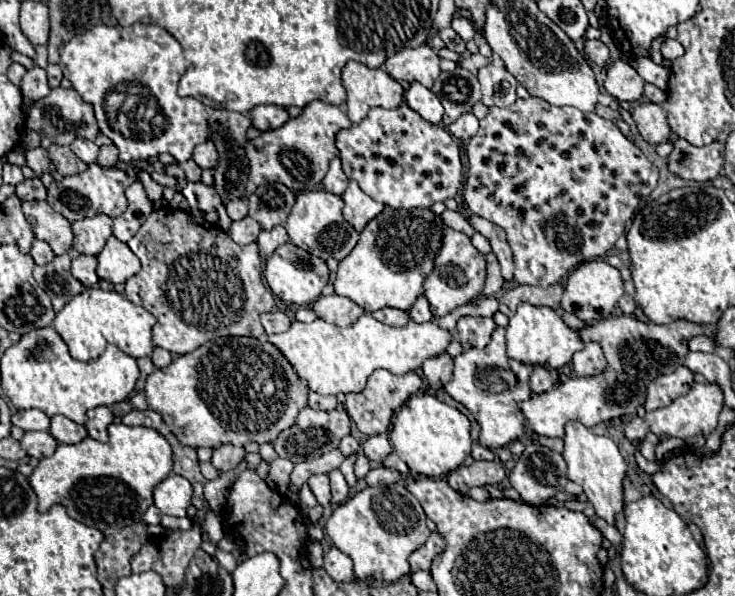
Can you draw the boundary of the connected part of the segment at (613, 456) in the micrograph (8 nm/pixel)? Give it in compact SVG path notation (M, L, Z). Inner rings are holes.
M569 421L565 425L565 449L563 459L567 461L567 477L579 483L595 507L597 515L607 523L615 523L615 513L623 507L623 477L627 473L627 465L617 449L617 445L609 437L599 437L591 433L583 423Z

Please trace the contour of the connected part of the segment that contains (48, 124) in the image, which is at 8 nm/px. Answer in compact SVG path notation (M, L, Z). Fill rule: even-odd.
M55 87L51 89L51 93L45 99L35 101L35 105L31 107L29 115L27 115L27 127L35 129L41 135L41 145L47 147L51 143L57 145L71 145L77 137L95 141L99 135L99 127L97 127L97 119L93 113L93 105L85 103L77 91L73 89L63 89L63 87Z

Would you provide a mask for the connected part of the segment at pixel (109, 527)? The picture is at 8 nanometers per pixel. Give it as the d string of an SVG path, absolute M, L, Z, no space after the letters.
M109 425L109 441L107 443L99 443L91 437L85 437L81 443L75 445L67 445L61 443L57 447L57 451L47 457L41 459L37 463L37 467L33 469L29 483L39 499L39 511L45 513L49 511L51 505L59 503L67 509L67 515L99 529L103 535L111 535L121 531L125 525L133 525L135 521L139 521L143 517L143 513L147 511L149 505L153 505L153 489L157 483L161 483L167 473L171 471L173 461L171 461L171 447L165 441L163 435L159 435L153 429L147 427L127 427L127 425Z

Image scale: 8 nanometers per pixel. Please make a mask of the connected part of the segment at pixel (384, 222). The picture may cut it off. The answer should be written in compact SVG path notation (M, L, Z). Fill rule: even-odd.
M385 207L375 219L367 223L363 233L359 235L359 241L355 249L339 263L337 269L337 279L335 279L335 293L349 297L355 301L359 307L365 309L365 313L373 313L383 307L395 307L407 311L415 299L423 293L423 279L425 271L433 269L433 259L441 247L441 237L443 237L443 221L431 211L431 209L391 209Z

